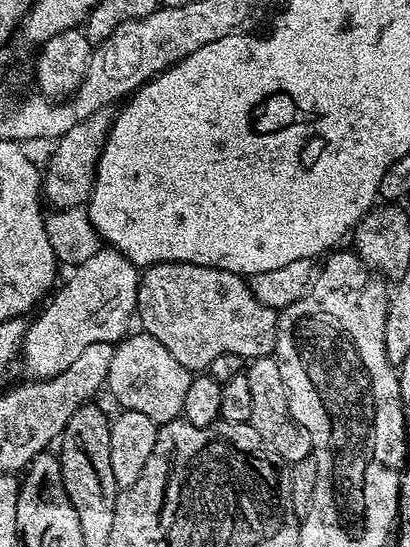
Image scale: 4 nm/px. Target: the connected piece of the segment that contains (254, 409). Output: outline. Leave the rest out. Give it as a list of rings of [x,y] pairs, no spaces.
[[[259,358],[252,364],[255,365],[247,372],[247,388],[251,391],[249,423],[259,435],[260,441],[264,445],[267,443],[266,451],[272,457],[280,456],[283,462],[291,466],[302,465],[312,455],[310,435],[290,414],[290,402],[287,401],[287,388],[282,370],[275,358]]]

